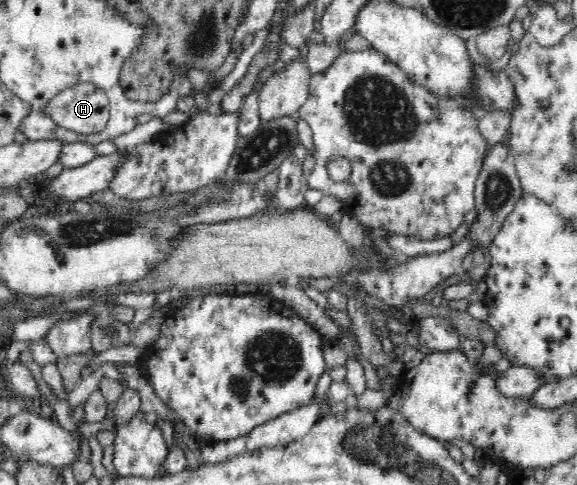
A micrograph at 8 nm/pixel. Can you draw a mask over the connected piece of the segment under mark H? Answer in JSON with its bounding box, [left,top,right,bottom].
[48,83,110,136]

